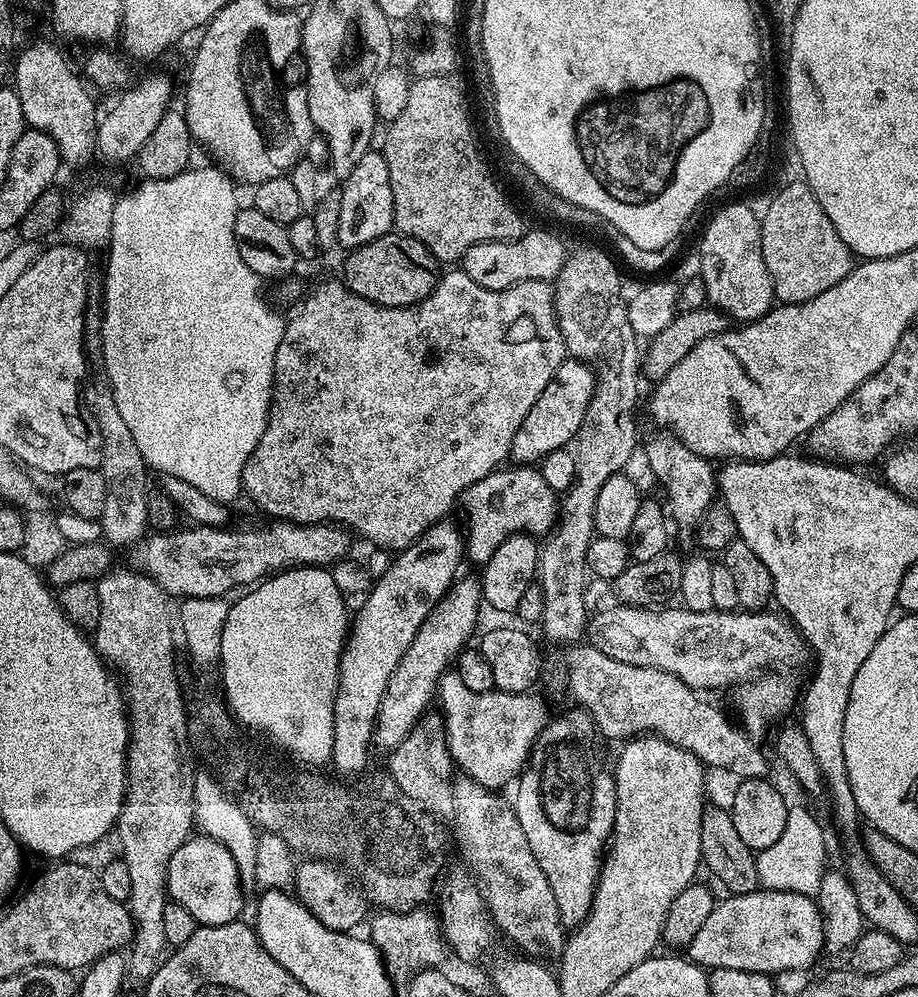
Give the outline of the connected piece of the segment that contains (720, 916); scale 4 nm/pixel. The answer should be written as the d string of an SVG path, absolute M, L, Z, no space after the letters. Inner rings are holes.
M770 888L723 898L688 944L686 956L692 963L705 970L725 968L777 974L808 968L822 956L824 915L811 895Z

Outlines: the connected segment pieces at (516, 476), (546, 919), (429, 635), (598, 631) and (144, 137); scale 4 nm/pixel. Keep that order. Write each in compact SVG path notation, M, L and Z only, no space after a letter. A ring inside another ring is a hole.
M536 466L501 467L486 478L474 482L462 497L466 527L466 556L476 566L482 566L492 557L496 547L515 532L523 532L533 538L547 537L556 526L560 514L558 493L546 486Z
M460 776L453 781L455 810L453 812L453 829L457 838L457 847L466 858L469 871L480 884L480 893L487 902L488 910L492 915L497 929L504 933L532 958L559 959L564 952L564 942L566 939L566 929L561 922L561 915L558 913L558 902L555 901L554 890L546 879L546 874L542 873L538 866L537 859L534 858L530 850L526 834L522 831L521 823L513 809L503 808L496 800L495 796L485 785L478 783L472 777Z
M457 579L453 583L449 593L432 609L431 616L426 618L426 622L418 630L414 642L410 642L410 650L402 654L402 662L394 666L394 674L390 674L390 682L386 686L386 694L380 703L380 709L376 715L376 729L372 731L372 743L378 749L393 750L404 740L413 735L412 727L420 720L420 715L428 708L428 703L433 703L437 695L440 680L444 673L453 667L454 661L464 652L467 640L471 638L472 631L476 628L476 619L480 616L482 609L482 588L479 583L472 580Z
M648 606L615 607L604 608L589 619L586 636L590 644L618 662L668 671L697 690L751 681L757 674L775 669L775 664L794 663L806 652L799 628L775 611L692 612L675 606L660 612Z
M148 76L145 80L138 80L115 97L116 105L105 116L103 113L96 125L94 148L98 156L108 164L135 161L140 155L142 146L146 146L150 134L154 134L154 126L158 126L158 122L162 122L162 118L170 110L171 104L168 104L172 100L170 77Z

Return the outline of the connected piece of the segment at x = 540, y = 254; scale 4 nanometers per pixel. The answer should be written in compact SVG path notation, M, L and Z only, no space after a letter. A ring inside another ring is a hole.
M529 230L517 240L491 240L470 246L463 258L462 270L478 286L486 286L486 290L506 290L531 280L555 281L569 255L569 249L564 249L563 242L554 233Z

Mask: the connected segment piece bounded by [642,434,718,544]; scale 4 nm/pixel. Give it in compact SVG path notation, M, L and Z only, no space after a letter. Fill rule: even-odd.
M663 434L664 436L656 436L648 445L643 445L642 456L648 459L648 468L652 472L656 472L656 476L660 479L660 484L664 487L664 492L668 495L667 511L670 513L670 520L673 525L676 524L681 528L680 540L684 544L693 543L694 533L703 519L705 512L712 507L718 496L718 472L714 467L713 461L707 456L699 456L694 450L690 450L690 446L686 446L678 437L671 434Z

